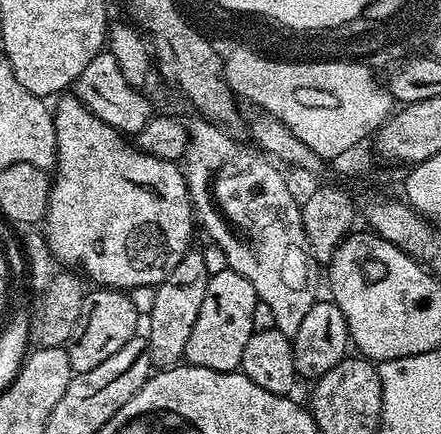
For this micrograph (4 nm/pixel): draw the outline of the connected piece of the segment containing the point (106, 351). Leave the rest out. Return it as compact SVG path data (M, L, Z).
M102 286L93 292L87 291L80 318L76 322L76 330L72 330L70 343L65 345L66 353L70 359L71 369L75 373L93 370L95 366L100 366L100 362L105 362L107 358L112 358L120 346L124 346L128 341L135 339L138 328L138 308L129 300L127 293L122 290L113 290Z

